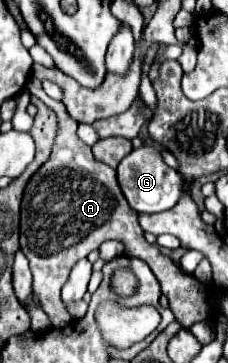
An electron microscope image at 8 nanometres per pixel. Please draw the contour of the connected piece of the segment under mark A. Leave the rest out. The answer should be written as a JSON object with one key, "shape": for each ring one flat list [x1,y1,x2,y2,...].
{"shape":[[31,77,28,81,27,91,38,95,58,117,58,133,52,153,48,161,28,179,20,205,20,249,30,261,30,271,34,277,32,291,38,297,40,307,46,311,52,327,66,327,72,321,60,297,60,289,66,283,72,265,78,259,88,257,88,253,98,249,106,239,122,241,126,255,138,257,150,265,152,273,162,285,162,293,170,301,176,321,190,327,196,321,210,319,208,295,196,283,196,279,184,275,170,257,162,255,158,247,146,243,144,231,138,227,138,213,130,209,118,187,116,171,96,161,90,147,78,139,78,123,70,119,64,103,50,99,39,79]]}

